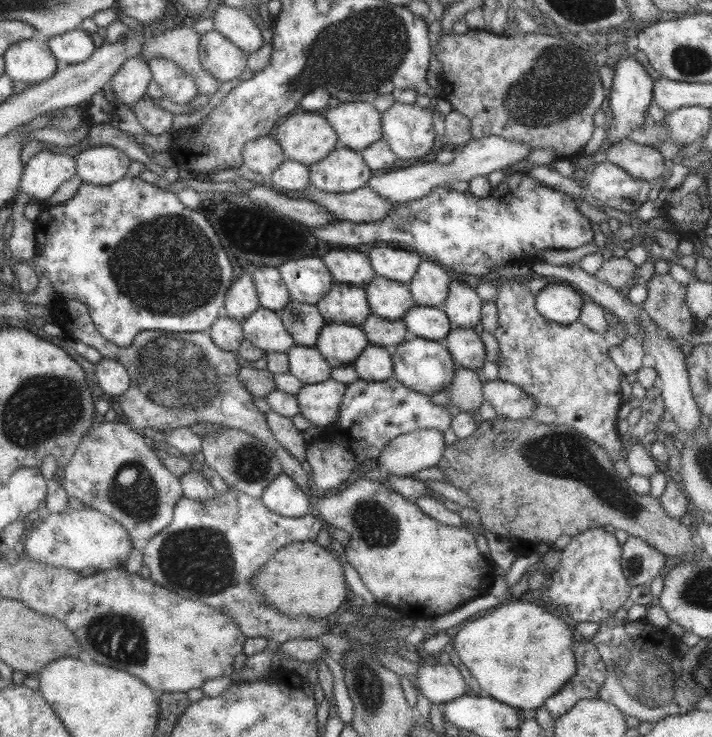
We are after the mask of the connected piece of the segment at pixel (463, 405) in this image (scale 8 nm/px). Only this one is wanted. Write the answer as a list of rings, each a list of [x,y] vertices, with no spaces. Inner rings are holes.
[[[457,367],[451,385],[443,389],[444,394],[450,397],[450,403],[461,412],[477,411],[482,402],[481,380],[473,369]]]

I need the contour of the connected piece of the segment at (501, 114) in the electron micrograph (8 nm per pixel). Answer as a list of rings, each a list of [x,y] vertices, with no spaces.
[[[484,29],[468,30],[464,34],[449,31],[437,36],[438,41],[430,43],[430,52],[441,64],[441,98],[451,105],[452,111],[467,117],[471,139],[501,136],[529,146],[530,151],[551,150],[568,160],[581,156],[583,146],[593,133],[592,116],[607,95],[597,74],[599,66],[589,58],[589,54],[593,56],[593,50],[572,44],[563,33],[551,36],[542,30],[527,34],[518,31],[513,37]]]

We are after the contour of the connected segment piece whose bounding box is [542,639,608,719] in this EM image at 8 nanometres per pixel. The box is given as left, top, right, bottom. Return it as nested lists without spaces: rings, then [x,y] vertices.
[[[575,640],[571,649],[576,666],[573,676],[542,704],[554,719],[578,700],[598,698],[598,690],[608,678],[604,662],[589,641]]]

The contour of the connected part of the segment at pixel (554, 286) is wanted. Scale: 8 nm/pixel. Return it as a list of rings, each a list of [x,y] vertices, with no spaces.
[[[547,281],[546,285],[534,296],[534,308],[559,325],[571,324],[578,320],[584,296],[570,284]]]

